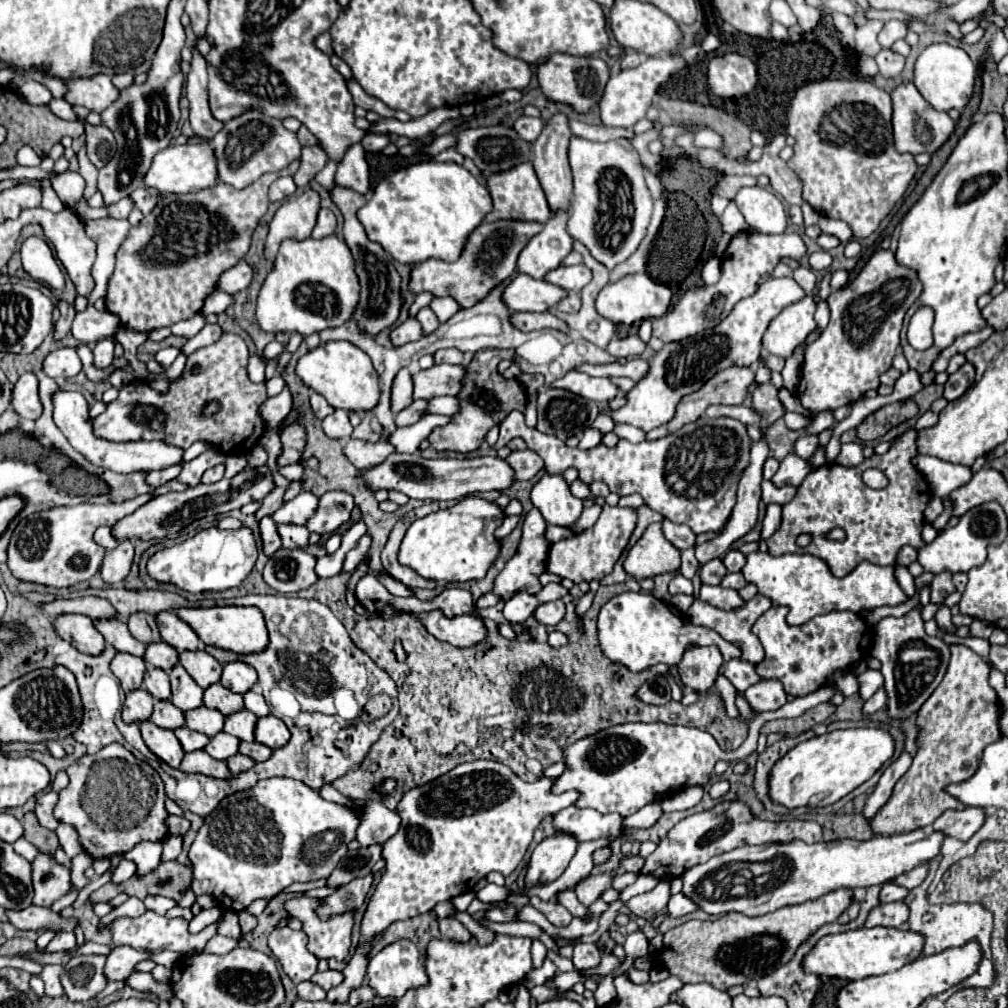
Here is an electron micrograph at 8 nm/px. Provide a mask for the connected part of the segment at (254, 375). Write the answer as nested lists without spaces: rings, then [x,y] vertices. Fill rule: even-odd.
[[[253,355],[253,357],[249,359],[247,372],[251,381],[255,383],[264,382],[266,380],[265,365],[263,365],[263,361],[261,361],[257,355]]]

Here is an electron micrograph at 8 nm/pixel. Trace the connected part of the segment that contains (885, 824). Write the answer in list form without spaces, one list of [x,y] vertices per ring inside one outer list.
[[[951,645],[951,663],[933,695],[919,709],[919,751],[911,769],[899,779],[889,803],[875,815],[871,829],[875,835],[895,835],[925,829],[947,809],[963,809],[943,789],[949,783],[961,783],[975,773],[983,749],[1001,739],[999,697],[989,685],[989,665],[965,645]]]

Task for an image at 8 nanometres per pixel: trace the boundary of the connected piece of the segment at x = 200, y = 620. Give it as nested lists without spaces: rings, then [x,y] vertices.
[[[211,607],[211,609],[183,609],[183,611],[175,611],[187,625],[193,627],[193,631],[199,635],[199,639],[205,645],[213,645],[219,649],[227,649],[239,655],[249,655],[249,653],[261,653],[267,649],[269,645],[269,633],[263,621],[263,613],[257,607]]]

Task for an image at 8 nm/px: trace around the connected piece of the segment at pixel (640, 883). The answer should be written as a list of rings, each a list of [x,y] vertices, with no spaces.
[[[639,875],[639,879],[637,879],[637,883],[633,883],[633,885],[629,885],[627,889],[623,889],[623,893],[621,893],[621,901],[623,903],[627,903],[633,895],[639,895],[639,893],[647,893],[647,891],[651,891],[655,885],[659,883],[659,879],[651,879],[651,875]]]

